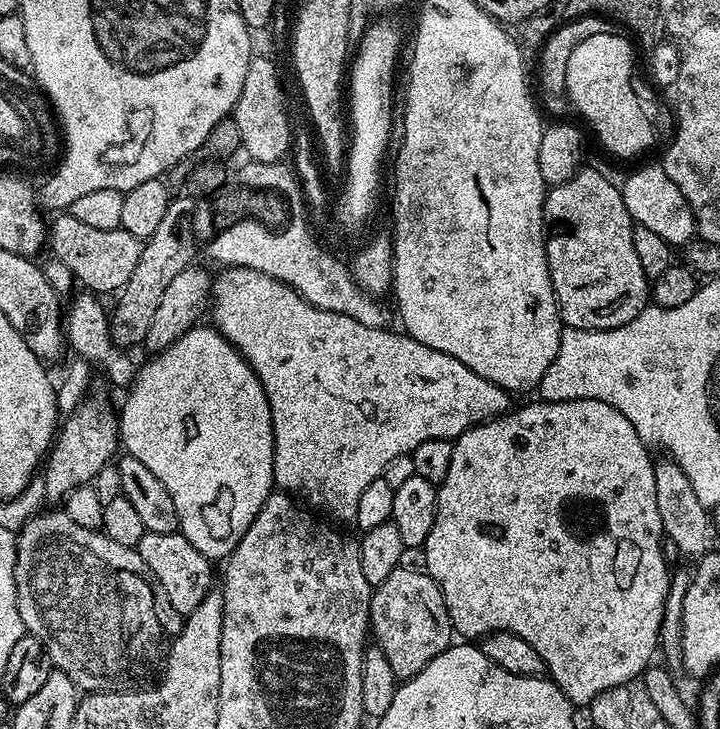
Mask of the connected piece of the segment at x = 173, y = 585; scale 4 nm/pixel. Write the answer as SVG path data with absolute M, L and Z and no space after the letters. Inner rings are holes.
M179 531L170 534L145 532L139 542L138 551L150 576L152 571L151 579L158 585L163 599L165 596L169 606L176 612L181 614L193 612L213 587L213 565L208 557L203 556Z

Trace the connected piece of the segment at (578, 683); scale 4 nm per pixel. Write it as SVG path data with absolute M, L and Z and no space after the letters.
M540 398L537 401L537 404L522 405L517 412L509 410L502 416L485 420L483 424L476 424L473 428L467 428L461 436L456 437L452 446L450 470L446 474L446 478L438 485L436 493L436 517L434 518L434 526L430 530L430 534L423 546L425 554L423 567L426 569L428 575L436 581L438 587L440 587L440 593L446 602L446 610L450 614L452 626L457 637L483 638L491 632L508 631L510 634L518 635L519 638L524 638L526 642L530 642L530 646L534 646L534 650L538 650L538 654L542 654L542 662L544 663L547 675L560 687L562 694L566 694L566 698L572 705L586 706L595 696L602 694L602 690L623 688L631 685L630 682L635 676L636 679L643 677L644 669L653 663L652 655L657 655L658 652L660 628L664 624L664 607L666 606L666 598L668 597L670 571L668 572L668 564L664 561L664 548L660 545L662 542L665 543L666 537L664 527L662 526L662 518L658 514L658 494L654 490L656 464L654 460L648 457L648 452L650 452L649 445L645 444L642 438L638 438L634 426L621 412L614 410L614 406L610 406L601 400L545 400Z

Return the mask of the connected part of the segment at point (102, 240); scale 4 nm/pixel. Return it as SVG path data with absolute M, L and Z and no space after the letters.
M60 214L51 221L50 231L46 240L52 244L52 252L60 259L64 268L72 271L76 280L85 284L87 291L92 294L100 292L119 293L126 286L130 273L134 266L138 266L142 242L134 234L130 234L125 228L119 227L114 230L98 230L94 226L86 226L86 222L78 222L70 214Z

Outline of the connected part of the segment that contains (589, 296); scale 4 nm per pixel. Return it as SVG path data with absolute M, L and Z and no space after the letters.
M588 166L581 167L566 182L547 189L544 218L550 225L550 235L546 240L548 269L561 321L569 328L595 332L608 332L612 328L626 326L626 322L633 320L649 303L650 281L634 250L634 223L627 212L621 189L616 184L612 185L602 173Z

